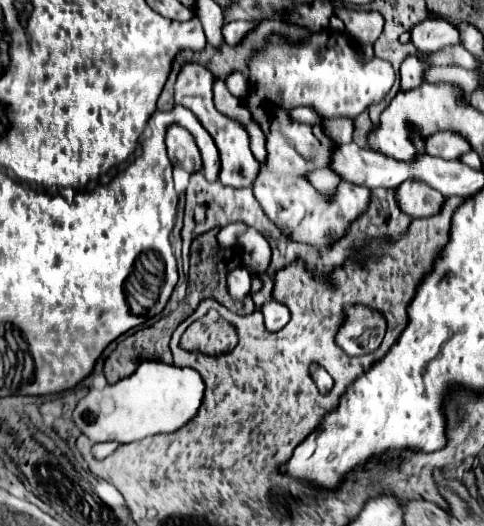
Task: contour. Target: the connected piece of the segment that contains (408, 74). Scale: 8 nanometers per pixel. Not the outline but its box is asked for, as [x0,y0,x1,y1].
[400,53,424,91]

